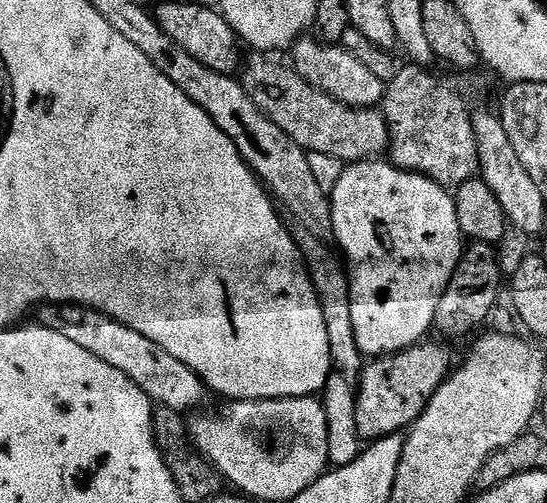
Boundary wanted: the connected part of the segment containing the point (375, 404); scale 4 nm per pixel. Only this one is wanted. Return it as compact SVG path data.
M424 340L410 346L408 350L399 350L396 354L384 354L381 358L368 361L357 383L357 428L360 439L376 438L382 440L406 431L425 412L429 400L441 388L443 381L452 373L451 350L439 342Z

